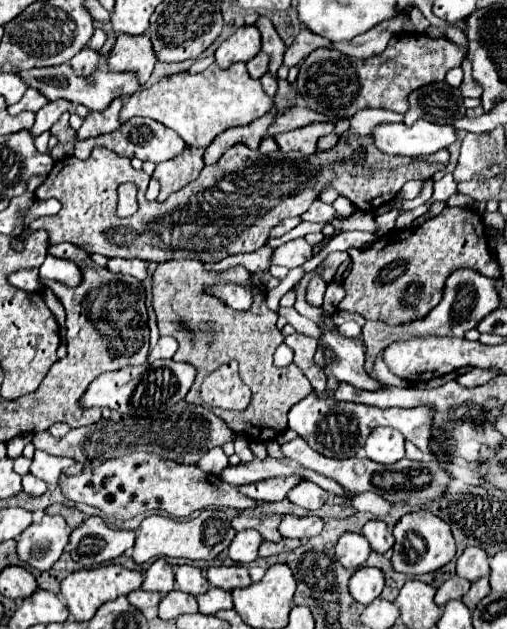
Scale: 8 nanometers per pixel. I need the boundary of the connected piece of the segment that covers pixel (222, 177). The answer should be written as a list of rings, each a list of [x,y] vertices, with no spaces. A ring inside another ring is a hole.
[[[369,137],[345,139],[339,141],[331,151],[315,153],[309,159],[297,153],[281,153],[277,155],[263,155],[259,151],[251,151],[247,145],[237,143],[225,155],[209,167],[203,167],[199,179],[191,181],[187,187],[179,189],[177,193],[169,195],[165,203],[155,203],[145,199],[145,189],[149,183],[149,175],[131,167],[127,157],[117,157],[117,153],[95,147],[89,159],[81,161],[77,157],[63,157],[55,161],[47,181],[35,191],[35,199],[57,199],[61,203],[61,211],[53,217],[35,219],[29,225],[29,231],[47,231],[49,233],[49,247],[59,243],[71,243],[81,247],[85,253],[101,253],[105,257],[137,257],[145,261],[167,261],[167,259],[199,259],[199,261],[221,261],[229,255],[237,253],[251,253],[265,245],[273,227],[277,227],[287,217],[303,215],[311,201],[319,197],[323,187],[333,187],[339,195],[347,197],[357,209],[361,211],[377,211],[377,207],[393,201],[401,187],[409,179],[417,179],[417,159],[405,159],[399,155],[385,155],[373,147]],[[121,183],[135,183],[137,185],[137,203],[139,209],[131,217],[117,217],[117,187]]]

